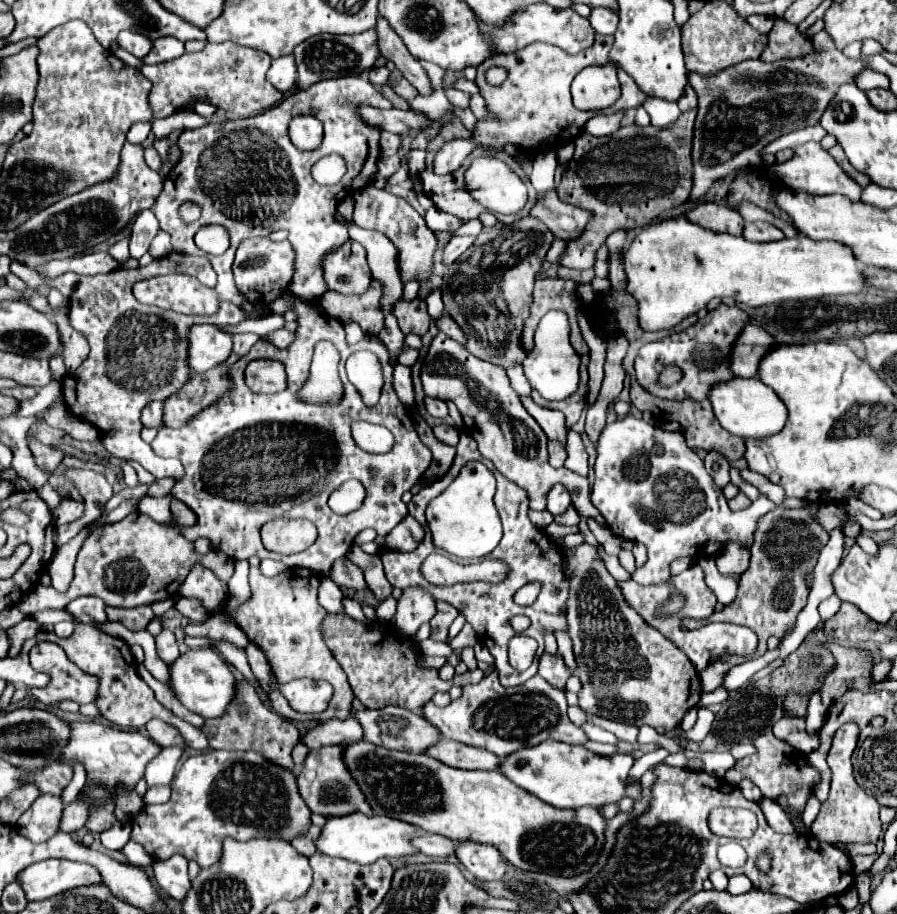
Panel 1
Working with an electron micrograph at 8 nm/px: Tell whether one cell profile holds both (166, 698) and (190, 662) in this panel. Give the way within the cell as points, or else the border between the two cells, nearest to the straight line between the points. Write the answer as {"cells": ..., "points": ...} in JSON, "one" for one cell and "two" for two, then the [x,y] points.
{"cells":"two","points":[[169,685],[176,698],[189,711],[195,712],[197,715],[205,718],[205,720]]}

